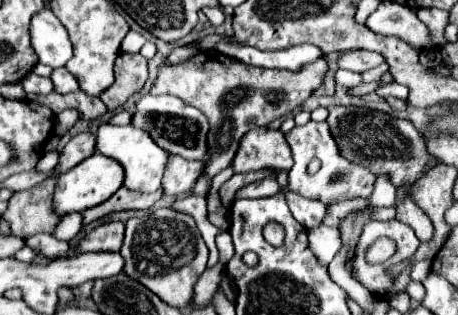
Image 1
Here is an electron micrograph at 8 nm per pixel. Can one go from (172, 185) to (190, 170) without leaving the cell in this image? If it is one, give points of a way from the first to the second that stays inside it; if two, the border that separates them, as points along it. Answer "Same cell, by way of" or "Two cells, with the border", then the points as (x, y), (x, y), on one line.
Same cell, by way of (184, 184)

